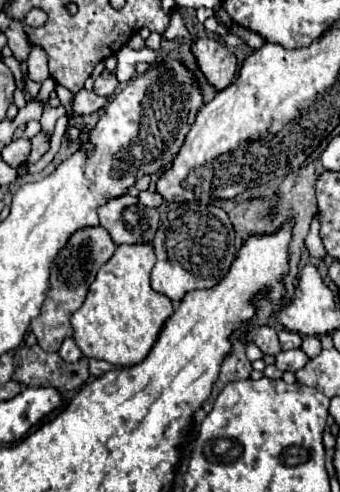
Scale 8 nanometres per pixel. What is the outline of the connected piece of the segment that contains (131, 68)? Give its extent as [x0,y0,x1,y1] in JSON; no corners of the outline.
[115,47,157,81]

